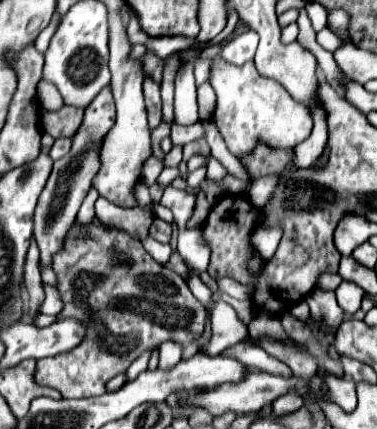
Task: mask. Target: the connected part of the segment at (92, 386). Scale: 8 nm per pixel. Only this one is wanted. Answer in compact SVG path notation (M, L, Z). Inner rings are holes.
M75 223L75 225L71 227L71 231L67 233L67 239L65 239L63 249L55 255L51 267L53 267L53 271L57 273L57 279L59 279L57 289L59 289L59 293L61 293L61 297L63 297L63 303L65 303L65 307L63 307L61 315L57 315L57 319L65 319L65 317L79 319L81 323L87 325L87 331L89 331L89 333L87 333L87 339L85 339L79 347L75 347L73 351L67 351L67 353L63 353L63 355L47 357L47 359L39 359L39 361L37 361L37 367L35 367L35 383L41 383L41 385L45 385L45 387L57 389L65 399L81 399L81 397L103 395L103 393L105 393L105 383L107 383L109 379L113 379L115 375L123 373L123 371L129 367L129 363L133 363L133 359L137 359L143 351L147 351L147 349L157 349L165 339L169 339L169 333L177 337L177 339L171 339L171 341L179 341L179 343L189 343L189 341L201 337L201 333L203 333L205 319L207 319L207 311L205 311L205 307L193 297L193 293L189 291L187 283L185 283L175 271L169 271L167 267L155 263L153 257L143 249L141 241L139 241L139 239L133 239L133 237L131 237L129 233L125 233L125 231L105 229L105 227L99 227L99 225L95 225L95 223L89 223L89 225L85 225L85 227L81 227L81 225Z

